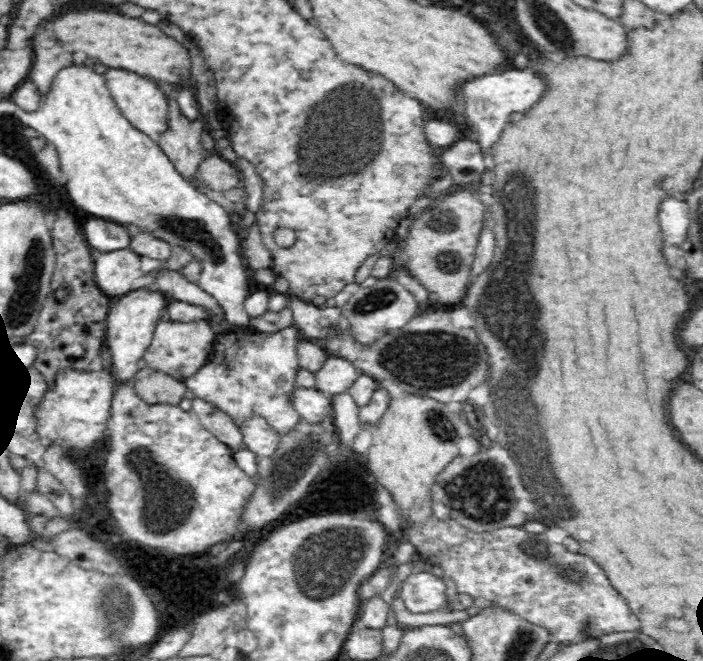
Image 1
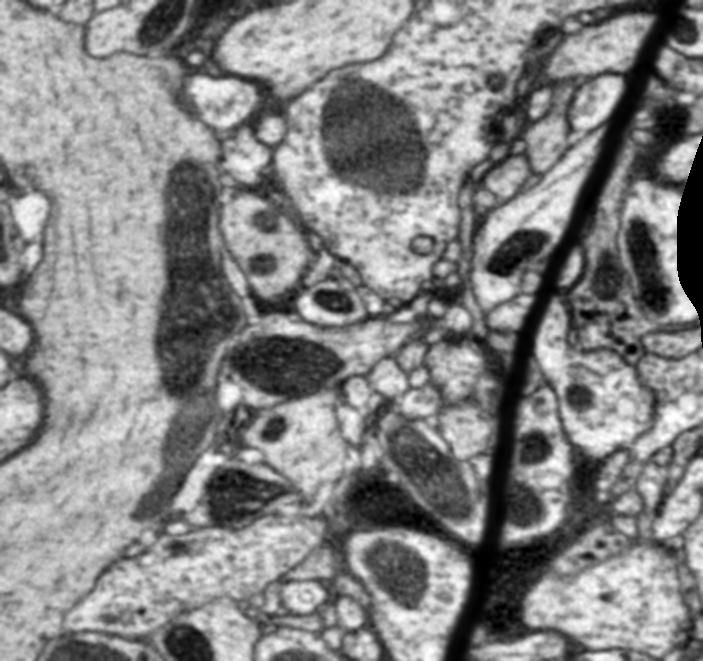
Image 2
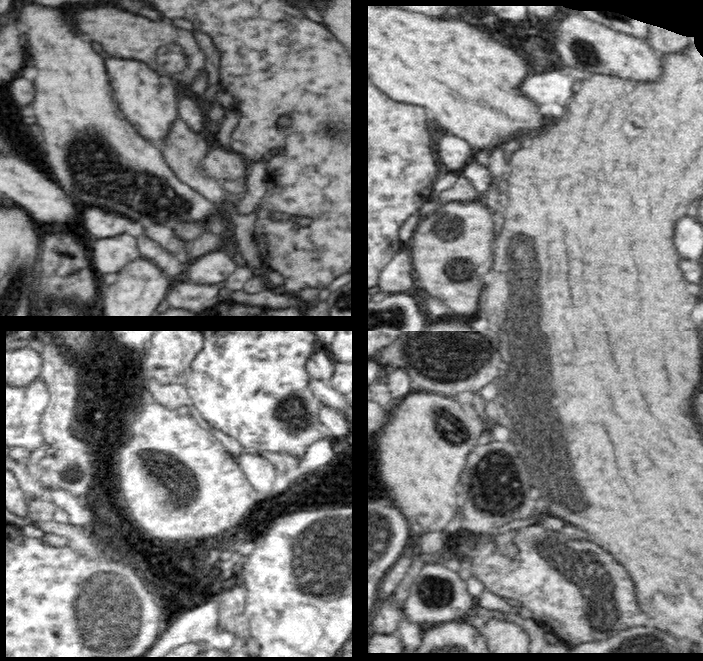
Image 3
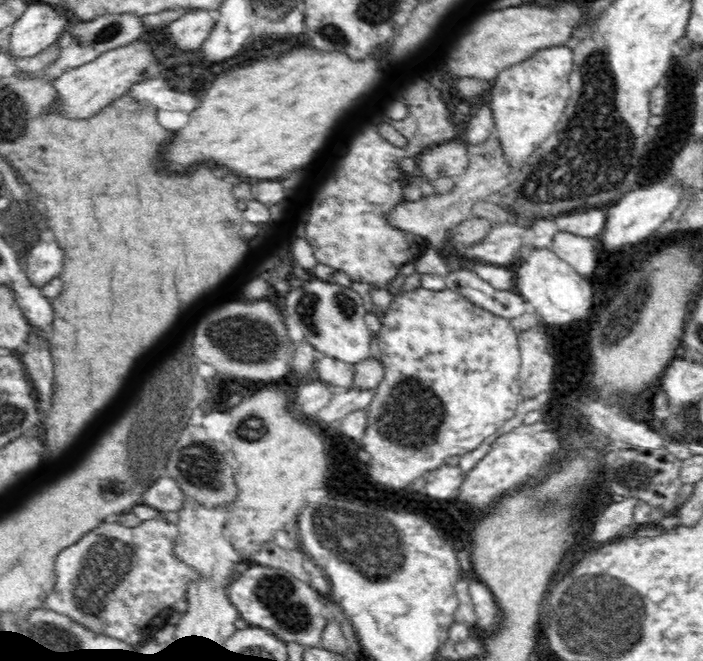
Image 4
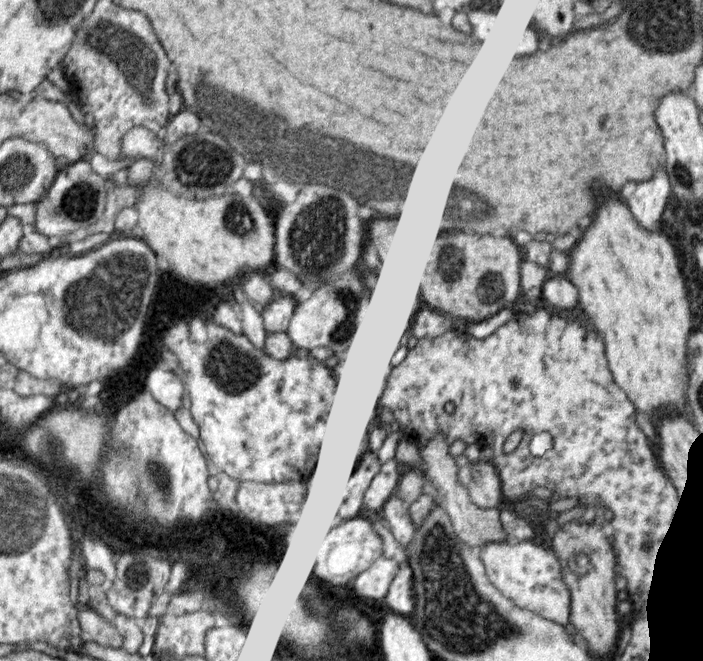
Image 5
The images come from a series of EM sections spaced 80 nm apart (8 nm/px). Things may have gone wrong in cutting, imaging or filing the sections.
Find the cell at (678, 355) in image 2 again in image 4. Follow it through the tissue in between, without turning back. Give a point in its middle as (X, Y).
(685, 382)

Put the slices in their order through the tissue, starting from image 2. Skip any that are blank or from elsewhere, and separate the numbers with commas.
2, 1, 3, 5, 4

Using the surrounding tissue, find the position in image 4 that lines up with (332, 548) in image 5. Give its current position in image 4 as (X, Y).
(557, 310)

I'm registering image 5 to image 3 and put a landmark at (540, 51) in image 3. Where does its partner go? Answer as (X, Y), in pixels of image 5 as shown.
(682, 225)

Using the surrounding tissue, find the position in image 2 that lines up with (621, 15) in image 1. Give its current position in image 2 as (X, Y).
(86, 17)

